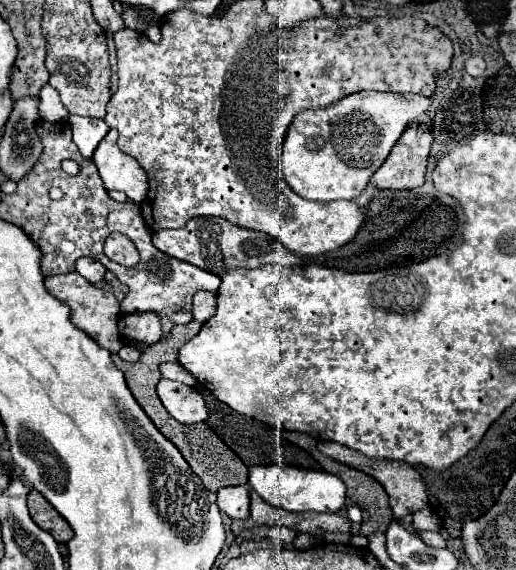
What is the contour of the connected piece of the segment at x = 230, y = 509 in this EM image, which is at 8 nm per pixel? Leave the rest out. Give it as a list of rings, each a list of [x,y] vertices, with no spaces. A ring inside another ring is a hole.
[[[236,485],[236,487],[222,487],[216,493],[216,505],[232,519],[248,519],[250,507],[250,487]]]

